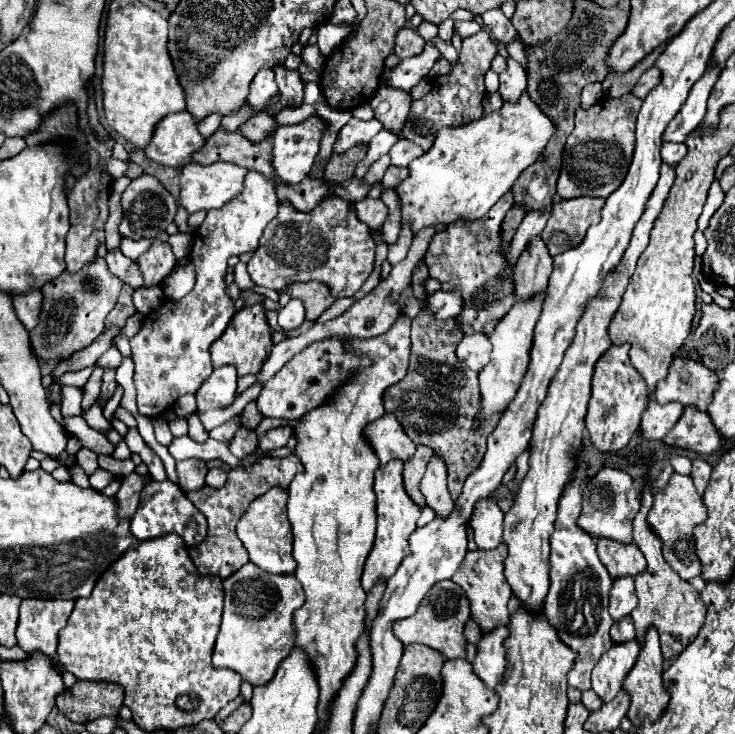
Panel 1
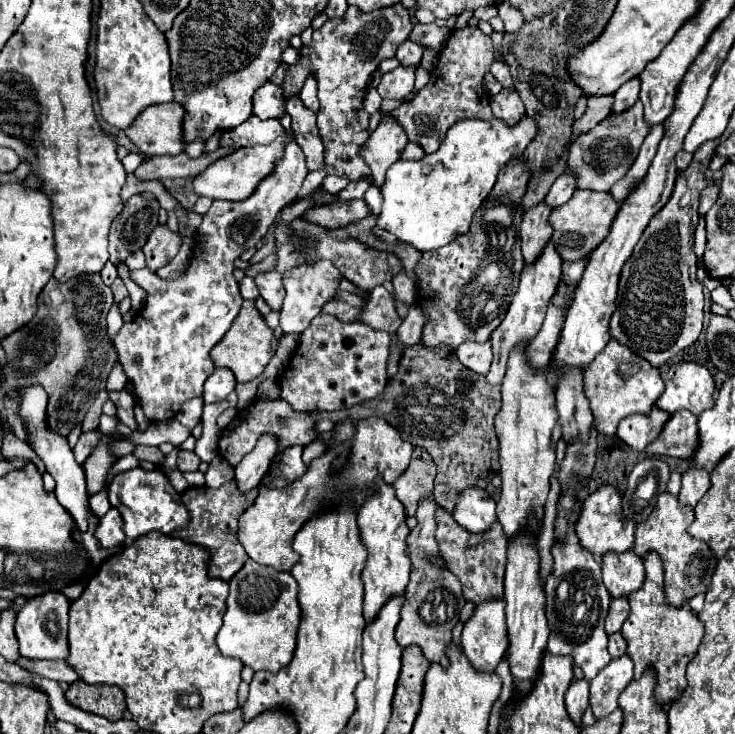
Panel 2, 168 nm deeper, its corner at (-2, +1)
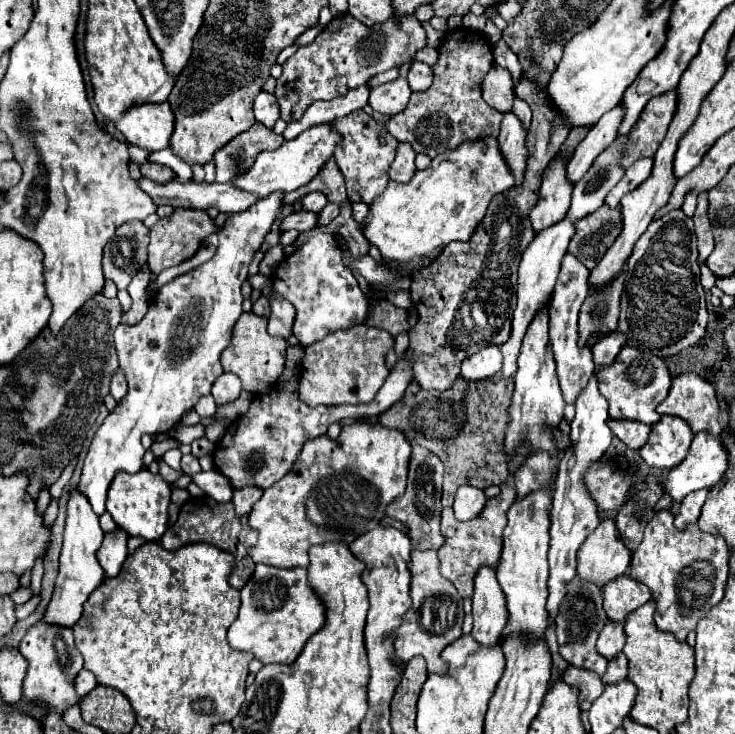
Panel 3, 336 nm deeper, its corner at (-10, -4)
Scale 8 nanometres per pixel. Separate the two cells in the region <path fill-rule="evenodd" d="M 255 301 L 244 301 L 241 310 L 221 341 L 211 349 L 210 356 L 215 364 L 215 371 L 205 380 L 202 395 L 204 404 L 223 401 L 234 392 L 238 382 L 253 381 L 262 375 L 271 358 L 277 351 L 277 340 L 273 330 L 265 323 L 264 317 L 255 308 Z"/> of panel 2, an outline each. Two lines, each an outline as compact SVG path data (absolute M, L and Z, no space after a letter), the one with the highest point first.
M244 301L231 328L210 352L215 367L230 369L238 382L253 381L262 375L278 348L274 331L268 327L264 317L255 307L255 301Z
M216 368L205 380L202 395L204 404L218 403L218 401L225 400L229 394L234 392L237 383L238 381L235 380L235 375L230 369Z

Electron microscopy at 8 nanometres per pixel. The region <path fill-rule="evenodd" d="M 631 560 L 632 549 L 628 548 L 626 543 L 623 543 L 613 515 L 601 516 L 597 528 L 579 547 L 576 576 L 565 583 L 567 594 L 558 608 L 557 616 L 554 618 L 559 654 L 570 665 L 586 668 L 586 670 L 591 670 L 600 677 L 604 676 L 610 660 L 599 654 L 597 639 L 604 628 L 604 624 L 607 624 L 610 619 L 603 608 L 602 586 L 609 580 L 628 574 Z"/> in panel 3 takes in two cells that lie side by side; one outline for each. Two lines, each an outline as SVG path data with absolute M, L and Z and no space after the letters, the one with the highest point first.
M603 515L597 528L593 530L593 533L579 547L577 552L578 565L576 575L590 582L594 582L594 584L598 584L599 586L604 586L609 580L623 574L628 574L631 560L632 549L628 548L626 543L623 543L613 515Z
M579 575L566 582L565 587L567 594L558 608L557 616L554 618L559 654L570 665L586 668L586 670L591 670L591 672L603 677L608 662L610 662L599 654L597 648L599 634L603 630L604 624L610 621L603 608L603 588Z

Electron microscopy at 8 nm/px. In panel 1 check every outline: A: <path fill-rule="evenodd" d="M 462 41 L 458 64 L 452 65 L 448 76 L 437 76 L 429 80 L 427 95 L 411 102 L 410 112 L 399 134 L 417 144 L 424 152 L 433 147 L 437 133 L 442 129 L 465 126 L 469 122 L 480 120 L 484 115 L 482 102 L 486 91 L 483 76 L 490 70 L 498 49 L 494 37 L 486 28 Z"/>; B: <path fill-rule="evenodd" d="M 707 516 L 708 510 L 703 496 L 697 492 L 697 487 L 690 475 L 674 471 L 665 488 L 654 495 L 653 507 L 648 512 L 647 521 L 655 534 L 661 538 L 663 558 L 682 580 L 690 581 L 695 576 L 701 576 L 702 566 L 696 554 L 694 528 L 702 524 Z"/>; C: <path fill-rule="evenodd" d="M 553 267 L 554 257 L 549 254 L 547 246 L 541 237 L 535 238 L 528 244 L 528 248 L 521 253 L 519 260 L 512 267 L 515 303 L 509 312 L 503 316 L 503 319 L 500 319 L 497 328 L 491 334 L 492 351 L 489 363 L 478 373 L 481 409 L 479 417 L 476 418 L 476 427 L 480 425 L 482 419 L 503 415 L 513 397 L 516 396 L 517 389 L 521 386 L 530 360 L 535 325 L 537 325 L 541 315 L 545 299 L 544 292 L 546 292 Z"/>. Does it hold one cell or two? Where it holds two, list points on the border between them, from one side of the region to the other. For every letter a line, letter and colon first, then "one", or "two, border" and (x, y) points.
A: one
B: one
C: two, border (543, 293), (536, 293), (529, 299), (515, 303)

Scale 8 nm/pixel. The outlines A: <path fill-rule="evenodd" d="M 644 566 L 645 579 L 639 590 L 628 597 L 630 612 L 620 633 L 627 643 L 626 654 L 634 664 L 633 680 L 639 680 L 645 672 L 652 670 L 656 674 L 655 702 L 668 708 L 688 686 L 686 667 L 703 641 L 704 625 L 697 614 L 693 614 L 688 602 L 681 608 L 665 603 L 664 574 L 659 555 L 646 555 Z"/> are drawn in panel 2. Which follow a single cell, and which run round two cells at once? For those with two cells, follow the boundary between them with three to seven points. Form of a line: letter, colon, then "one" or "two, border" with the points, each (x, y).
A: one

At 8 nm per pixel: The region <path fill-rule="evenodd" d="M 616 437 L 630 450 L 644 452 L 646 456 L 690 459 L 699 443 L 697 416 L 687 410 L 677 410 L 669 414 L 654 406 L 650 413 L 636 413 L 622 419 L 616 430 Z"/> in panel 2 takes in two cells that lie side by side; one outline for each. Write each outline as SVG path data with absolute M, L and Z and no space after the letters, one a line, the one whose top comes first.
M654 406L647 414L628 415L626 419L619 422L616 437L630 450L644 452L647 445L661 433L669 415L657 406Z
M687 410L669 415L661 433L644 450L646 456L690 459L699 443L697 416Z

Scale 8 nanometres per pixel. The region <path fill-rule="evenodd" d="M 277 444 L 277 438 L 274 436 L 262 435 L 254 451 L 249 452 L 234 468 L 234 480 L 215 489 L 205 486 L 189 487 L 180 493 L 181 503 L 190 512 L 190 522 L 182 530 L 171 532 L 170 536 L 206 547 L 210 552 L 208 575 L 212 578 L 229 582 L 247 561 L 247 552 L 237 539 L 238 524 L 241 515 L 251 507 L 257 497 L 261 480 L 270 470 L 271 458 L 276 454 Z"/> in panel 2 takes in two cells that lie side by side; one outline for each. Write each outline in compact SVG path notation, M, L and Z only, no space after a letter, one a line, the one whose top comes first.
M262 435L254 451L240 461L234 468L234 481L238 482L242 492L249 492L258 488L261 480L267 475L270 470L271 458L276 454L277 438Z
M234 480L215 489L205 486L189 487L180 493L180 500L190 512L190 522L182 530L171 532L170 536L183 539L186 543L206 547L210 552L208 575L229 582L233 575L244 567L248 558L247 552L237 539L237 528L241 515L251 507L258 491L259 488L255 488L249 492L242 492L238 482Z

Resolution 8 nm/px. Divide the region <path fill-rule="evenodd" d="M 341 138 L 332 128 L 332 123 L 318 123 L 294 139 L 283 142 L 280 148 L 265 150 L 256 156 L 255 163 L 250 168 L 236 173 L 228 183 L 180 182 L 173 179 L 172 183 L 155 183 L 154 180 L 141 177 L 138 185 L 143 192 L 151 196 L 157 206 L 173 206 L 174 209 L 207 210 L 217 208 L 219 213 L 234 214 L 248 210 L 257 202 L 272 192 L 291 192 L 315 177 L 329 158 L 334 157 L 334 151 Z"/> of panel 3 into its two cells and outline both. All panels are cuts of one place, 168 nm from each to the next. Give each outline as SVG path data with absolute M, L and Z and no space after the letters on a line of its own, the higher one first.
M318 123L294 139L283 142L280 148L265 150L256 156L255 163L250 168L236 173L229 183L240 191L254 195L256 199L263 199L272 192L291 192L315 177L329 158L334 157L334 151L341 138L332 128L332 123Z
M141 177L138 181L138 185L142 188L143 192L151 196L157 206L173 206L174 209L196 209L207 210L207 208L217 208L219 213L227 212L227 214L234 214L238 212L244 212L248 210L257 202L254 195L248 195L248 193L240 191L232 187L231 183L214 183L208 182L180 182L173 179L172 183L155 183L154 180Z

